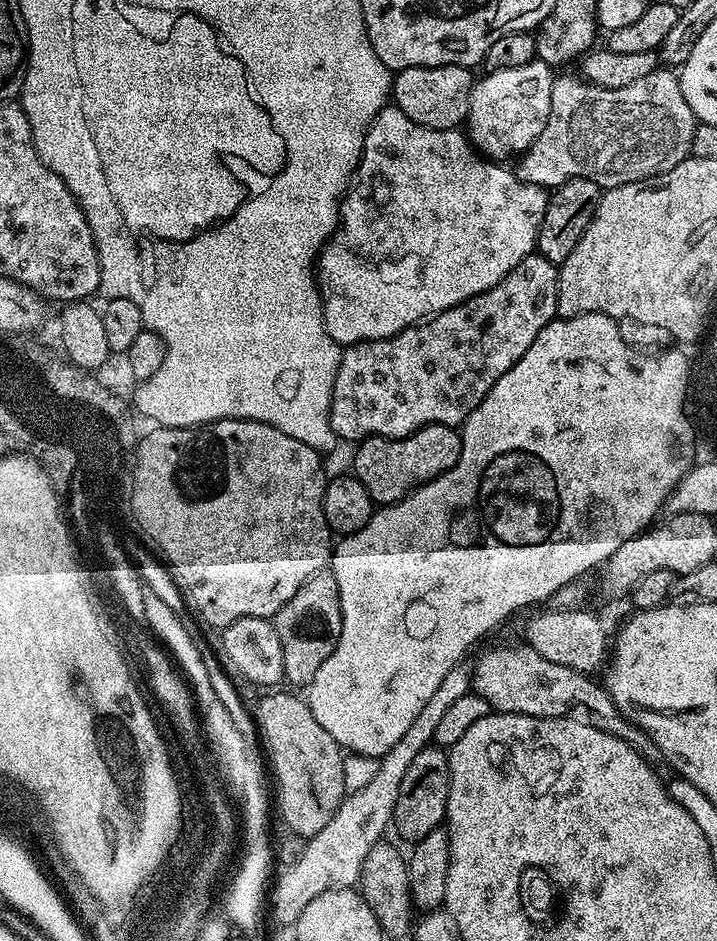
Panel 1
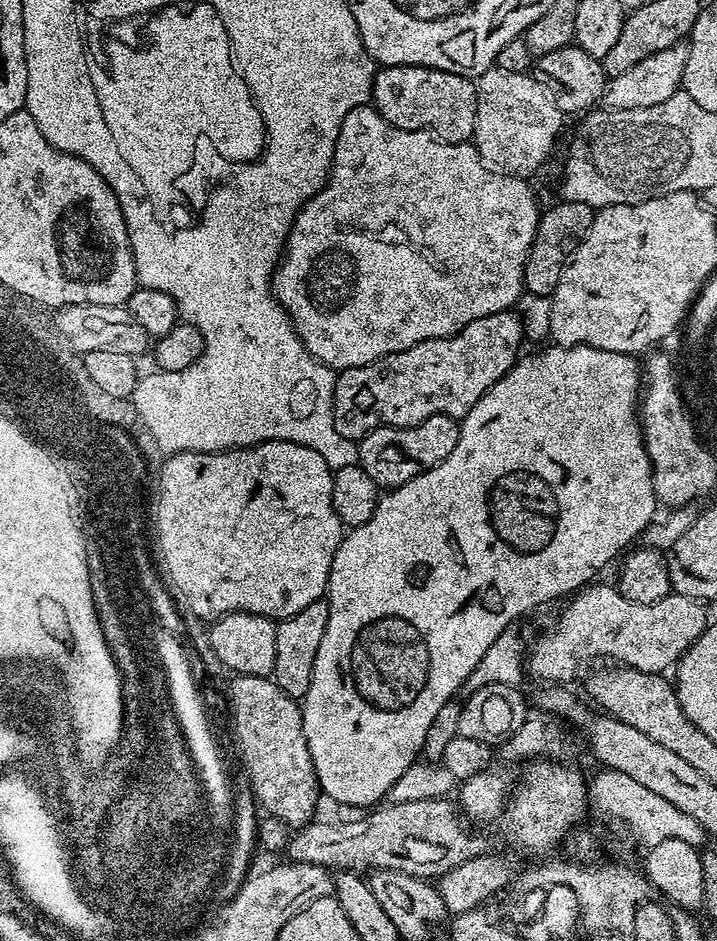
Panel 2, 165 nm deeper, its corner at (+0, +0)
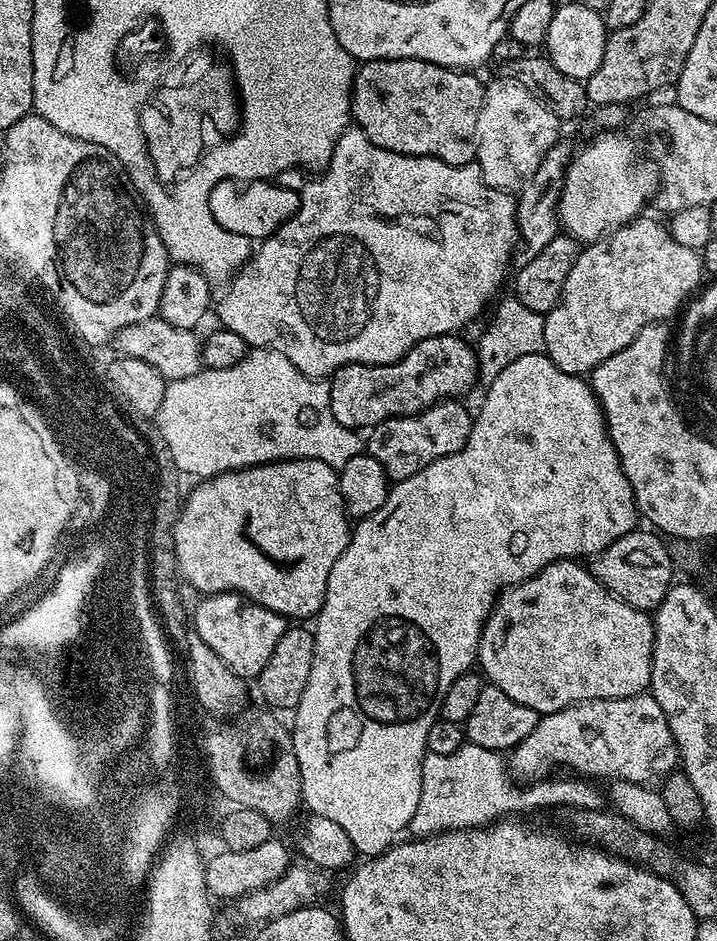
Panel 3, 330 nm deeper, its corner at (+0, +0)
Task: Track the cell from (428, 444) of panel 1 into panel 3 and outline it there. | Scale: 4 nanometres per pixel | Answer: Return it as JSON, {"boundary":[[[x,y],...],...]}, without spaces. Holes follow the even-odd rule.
{"boundary":[[[459,399],[439,400],[424,412],[413,416],[395,416],[386,422],[377,424],[366,436],[367,455],[378,458],[382,462],[382,470],[386,470],[389,481],[405,480],[418,474],[430,462],[438,462],[438,458],[446,458],[462,446],[470,438],[470,430],[474,419],[473,413]]]}

